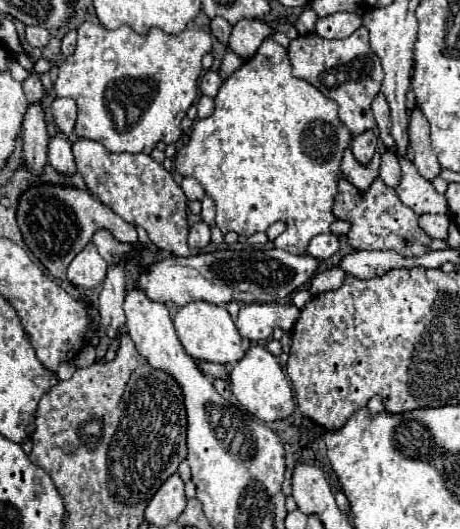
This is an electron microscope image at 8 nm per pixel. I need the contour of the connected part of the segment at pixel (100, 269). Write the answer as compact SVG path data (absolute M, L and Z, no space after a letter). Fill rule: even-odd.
M86 244L86 248L70 262L68 266L68 280L78 284L80 288L96 288L102 284L106 276L106 260L98 254L94 244Z

